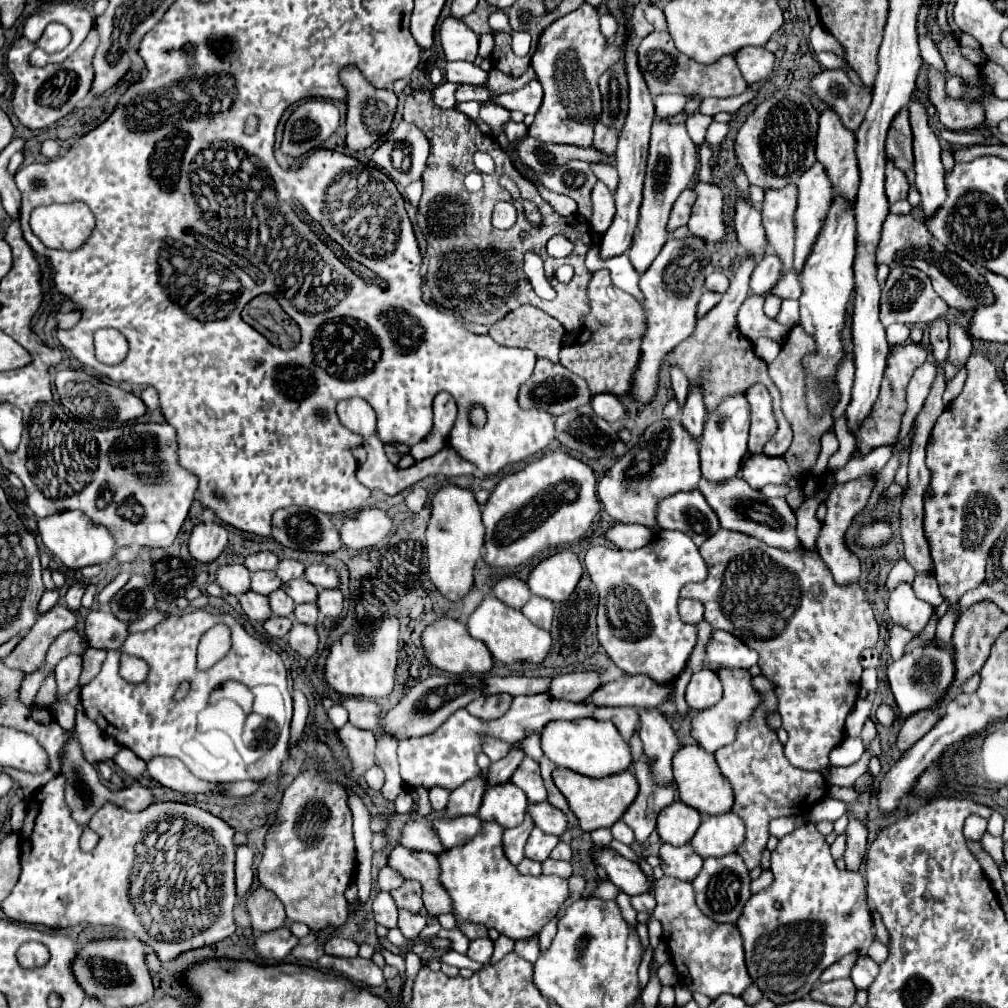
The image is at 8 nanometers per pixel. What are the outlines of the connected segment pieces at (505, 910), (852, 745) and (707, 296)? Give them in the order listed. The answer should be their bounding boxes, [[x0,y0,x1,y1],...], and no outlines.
[[441,822,571,940],[829,738,863,766],[697,290,721,316]]

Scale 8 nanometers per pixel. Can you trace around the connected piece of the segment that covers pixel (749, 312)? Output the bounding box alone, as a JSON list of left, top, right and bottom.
[737,296,789,346]

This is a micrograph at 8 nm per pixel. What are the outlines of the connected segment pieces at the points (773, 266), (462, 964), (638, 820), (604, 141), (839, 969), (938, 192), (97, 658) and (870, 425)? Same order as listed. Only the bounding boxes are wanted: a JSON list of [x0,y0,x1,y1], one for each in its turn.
[[751,254,781,294],[441,950,483,972],[621,756,673,844],[593,122,617,156],[821,954,863,982],[909,102,945,216],[78,647,107,687],[855,344,927,454]]

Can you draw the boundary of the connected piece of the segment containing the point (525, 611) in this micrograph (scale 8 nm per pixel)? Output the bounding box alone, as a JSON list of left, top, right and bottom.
[521,596,553,630]

